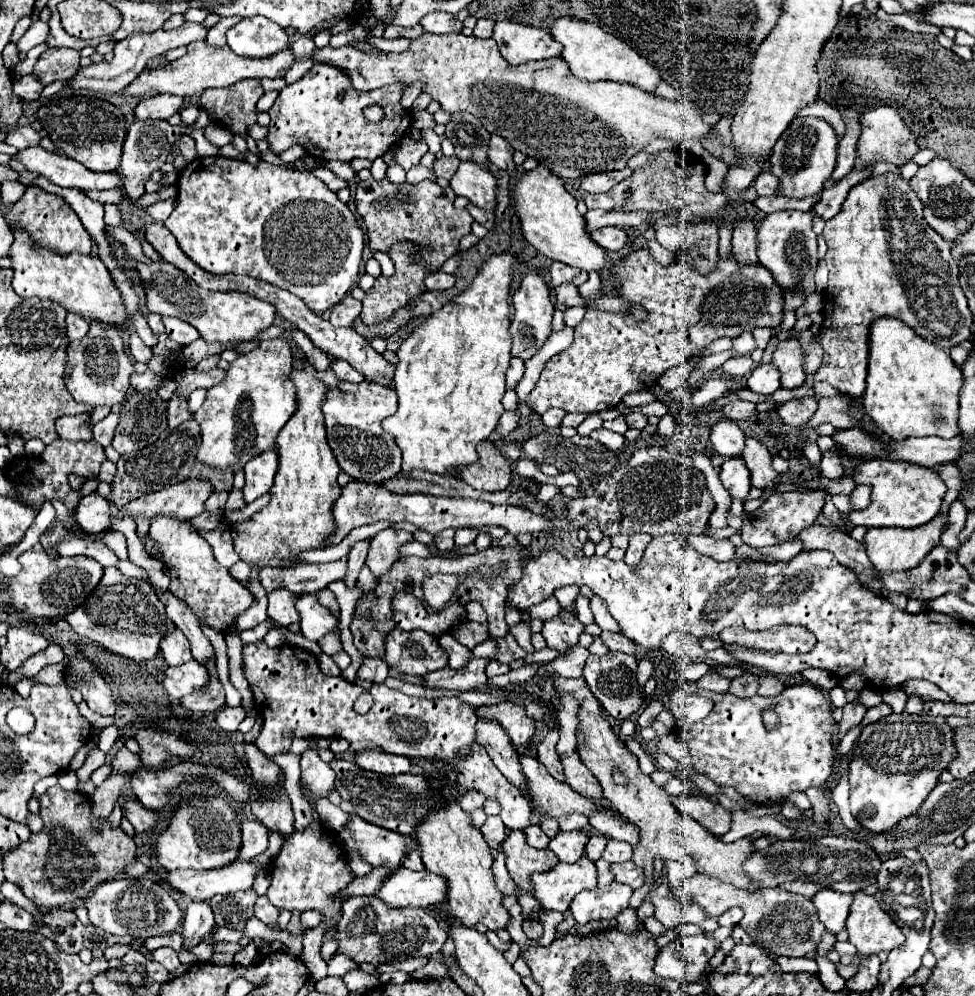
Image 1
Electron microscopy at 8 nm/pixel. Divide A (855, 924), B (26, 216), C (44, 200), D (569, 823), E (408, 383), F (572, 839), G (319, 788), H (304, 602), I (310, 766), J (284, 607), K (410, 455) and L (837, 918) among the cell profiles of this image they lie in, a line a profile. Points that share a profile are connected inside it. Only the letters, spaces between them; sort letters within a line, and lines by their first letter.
A
B C
D
E K
F
G I
H
J
L

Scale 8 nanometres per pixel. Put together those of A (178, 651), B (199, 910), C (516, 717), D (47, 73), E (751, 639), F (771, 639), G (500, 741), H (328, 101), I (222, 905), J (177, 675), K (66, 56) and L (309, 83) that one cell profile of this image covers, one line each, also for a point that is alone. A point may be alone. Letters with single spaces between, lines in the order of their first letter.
A
B
C
D K
E F
G
H L
I
J

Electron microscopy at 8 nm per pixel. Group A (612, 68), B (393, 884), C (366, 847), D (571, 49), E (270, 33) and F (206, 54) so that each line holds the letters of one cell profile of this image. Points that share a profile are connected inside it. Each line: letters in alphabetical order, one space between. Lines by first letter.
A D
B
C
E
F

